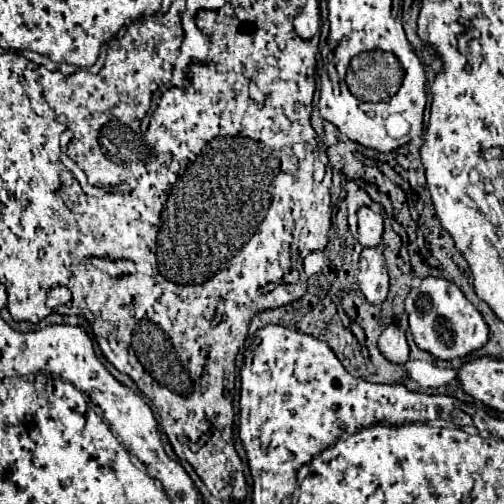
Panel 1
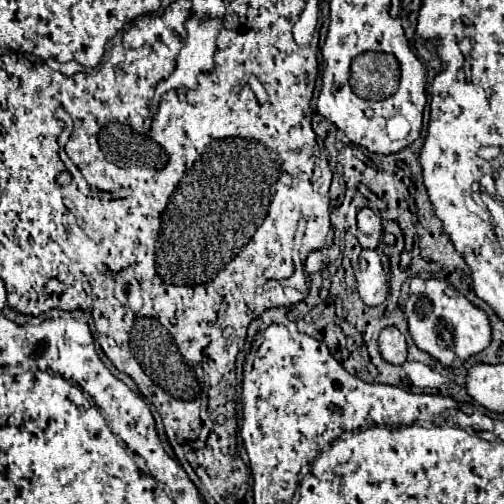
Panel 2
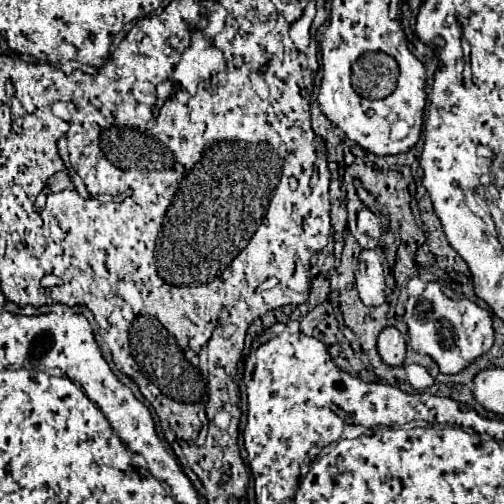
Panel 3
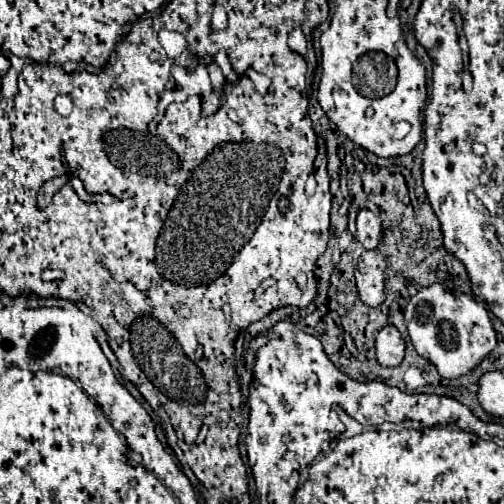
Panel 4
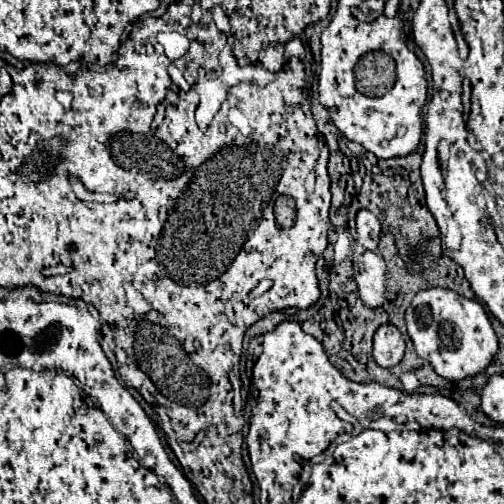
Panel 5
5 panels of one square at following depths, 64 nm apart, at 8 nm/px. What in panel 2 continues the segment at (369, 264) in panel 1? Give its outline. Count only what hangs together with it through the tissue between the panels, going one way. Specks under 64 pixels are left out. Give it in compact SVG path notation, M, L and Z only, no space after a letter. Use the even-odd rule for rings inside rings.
M362 250L356 280L358 280L358 294L368 306L378 306L386 300L388 276L382 268L382 256L378 250Z

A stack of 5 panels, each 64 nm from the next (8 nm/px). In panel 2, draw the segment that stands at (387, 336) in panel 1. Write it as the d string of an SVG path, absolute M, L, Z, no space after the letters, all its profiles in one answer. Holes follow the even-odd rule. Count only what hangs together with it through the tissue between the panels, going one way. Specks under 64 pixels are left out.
M396 326L384 328L380 332L378 344L380 344L380 354L386 362L390 362L390 364L404 364L406 362L406 338Z

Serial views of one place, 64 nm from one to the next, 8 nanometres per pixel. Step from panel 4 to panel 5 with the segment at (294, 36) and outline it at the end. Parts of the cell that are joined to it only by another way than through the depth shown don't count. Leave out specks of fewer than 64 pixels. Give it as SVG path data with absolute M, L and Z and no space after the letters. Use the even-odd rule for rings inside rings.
M292 38L288 44L286 44L286 56L298 56L298 58L304 58L306 56L306 46L302 42L302 38Z

